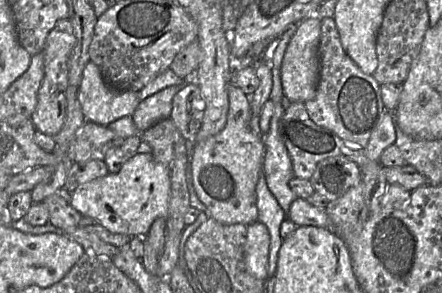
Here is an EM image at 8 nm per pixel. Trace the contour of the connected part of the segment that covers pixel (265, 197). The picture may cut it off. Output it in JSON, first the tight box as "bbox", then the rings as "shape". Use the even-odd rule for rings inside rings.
{"bbox":[256,172,286,277],"shape":[[[263,172],[256,185],[258,221],[264,223],[270,236],[269,257],[268,257],[268,277],[275,276],[279,250],[282,245],[280,227],[286,219],[282,207],[277,202],[269,190]]]}

